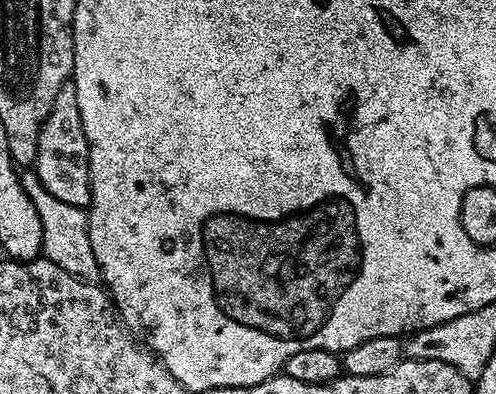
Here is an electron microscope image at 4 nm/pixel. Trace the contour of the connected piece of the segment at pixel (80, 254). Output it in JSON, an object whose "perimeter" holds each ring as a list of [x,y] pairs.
{"perimeter":[[[33,171],[22,174],[23,189],[33,199],[33,207],[37,207],[37,215],[41,215],[43,228],[43,252],[46,260],[57,263],[69,275],[80,277],[92,283],[100,280],[99,264],[93,255],[93,247],[89,243],[89,227],[87,226],[87,209],[73,207],[73,203],[64,203],[57,195],[49,195],[49,191],[41,183],[41,179]]]}

